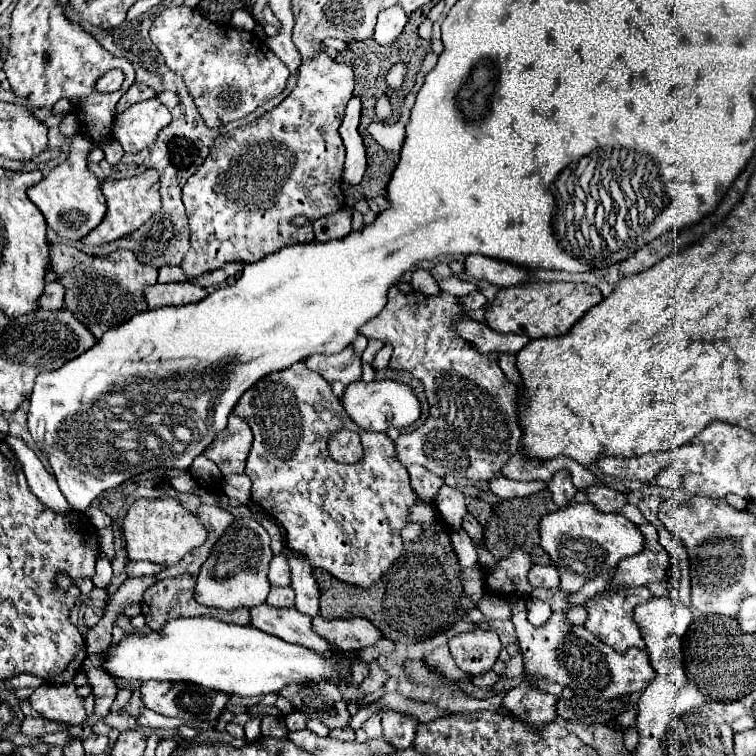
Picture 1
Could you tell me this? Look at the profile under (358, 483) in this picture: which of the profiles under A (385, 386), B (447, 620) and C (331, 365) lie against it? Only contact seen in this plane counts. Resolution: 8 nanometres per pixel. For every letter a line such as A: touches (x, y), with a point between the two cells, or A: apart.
A: touches (354, 421)
B: touches (359, 585)
C: touches (316, 372)

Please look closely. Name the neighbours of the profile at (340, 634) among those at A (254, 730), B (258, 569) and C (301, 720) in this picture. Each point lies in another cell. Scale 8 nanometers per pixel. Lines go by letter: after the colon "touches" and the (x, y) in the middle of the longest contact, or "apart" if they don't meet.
A: apart
B: apart
C: apart

